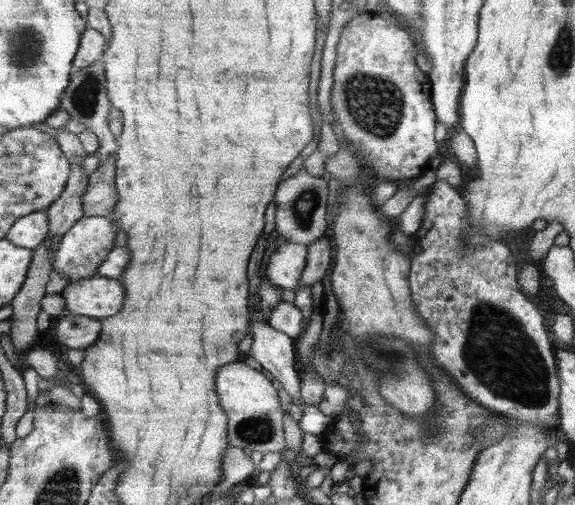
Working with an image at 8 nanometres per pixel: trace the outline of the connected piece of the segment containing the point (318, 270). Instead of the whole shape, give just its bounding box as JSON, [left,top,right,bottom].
[293,227,331,293]

